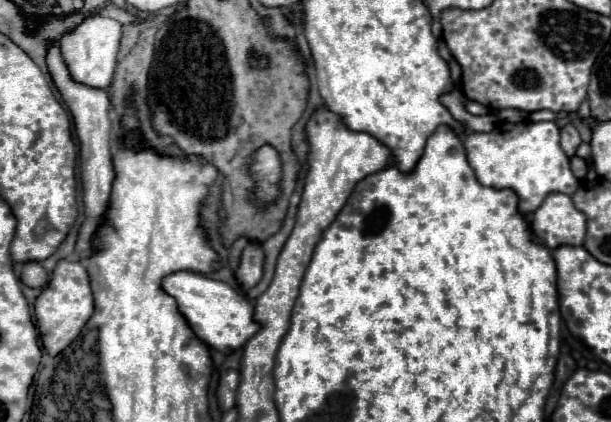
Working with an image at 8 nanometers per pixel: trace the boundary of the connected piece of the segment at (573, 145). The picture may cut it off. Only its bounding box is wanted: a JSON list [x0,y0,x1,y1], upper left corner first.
[560,124,580,158]

